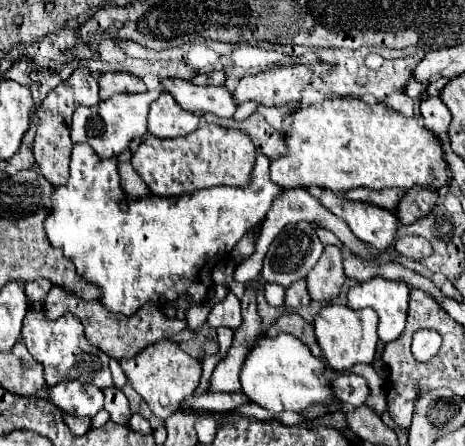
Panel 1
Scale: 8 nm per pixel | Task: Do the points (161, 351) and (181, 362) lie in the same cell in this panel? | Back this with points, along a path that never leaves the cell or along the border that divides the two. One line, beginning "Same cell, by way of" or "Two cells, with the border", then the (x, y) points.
Same cell, by way of (171, 356)

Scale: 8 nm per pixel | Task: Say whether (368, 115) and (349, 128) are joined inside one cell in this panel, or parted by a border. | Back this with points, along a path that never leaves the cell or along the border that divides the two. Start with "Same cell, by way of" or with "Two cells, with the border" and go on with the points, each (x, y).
Same cell, by way of (358, 121)

